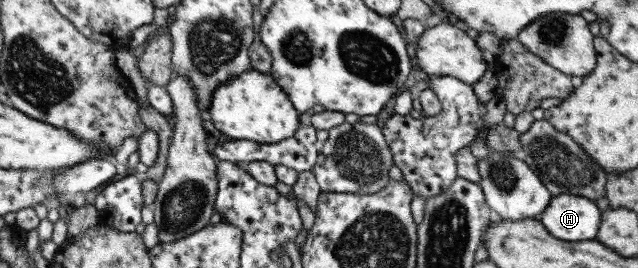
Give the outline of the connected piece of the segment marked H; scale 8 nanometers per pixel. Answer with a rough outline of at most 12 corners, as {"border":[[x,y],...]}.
{"border":[[558,194],[536,218],[558,240],[595,240],[601,210]]}

